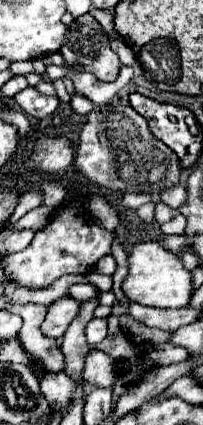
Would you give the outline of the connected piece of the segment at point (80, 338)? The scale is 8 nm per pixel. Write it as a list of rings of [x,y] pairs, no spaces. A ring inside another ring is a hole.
[[[94,298],[94,302],[82,302],[80,304],[80,314],[74,318],[74,322],[68,326],[66,334],[62,336],[62,352],[66,356],[66,372],[80,382],[82,378],[82,358],[88,350],[88,342],[86,342],[86,334],[84,328],[86,324],[94,318],[92,310],[98,306],[98,300]]]

